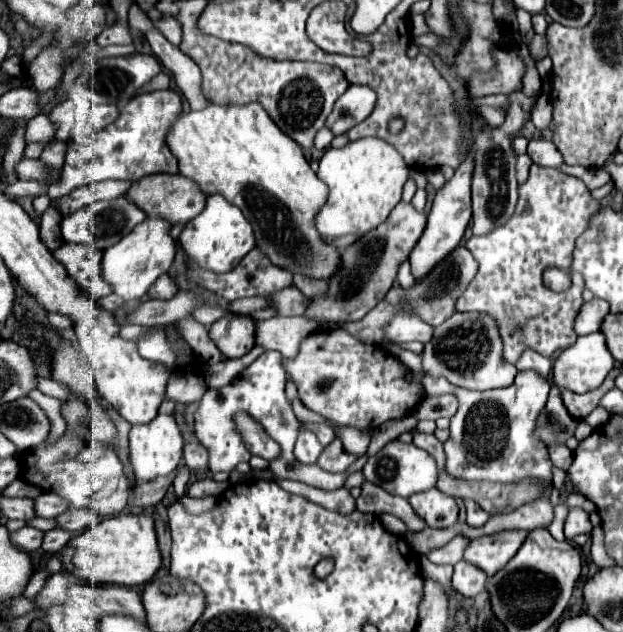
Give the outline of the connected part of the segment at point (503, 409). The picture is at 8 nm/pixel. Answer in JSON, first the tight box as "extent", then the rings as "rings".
{"extent":[383,341,551,483],"rings":[[[383,341],[383,345],[405,365],[421,375],[421,383],[429,393],[429,385],[447,385],[459,401],[457,413],[451,417],[451,437],[445,443],[447,471],[453,477],[469,481],[521,481],[521,477],[541,477],[551,483],[551,459],[547,447],[533,437],[535,421],[545,407],[551,383],[533,371],[519,371],[515,383],[505,389],[469,391],[451,385],[445,377],[429,377],[421,369],[421,355],[403,349],[399,343]]]}

